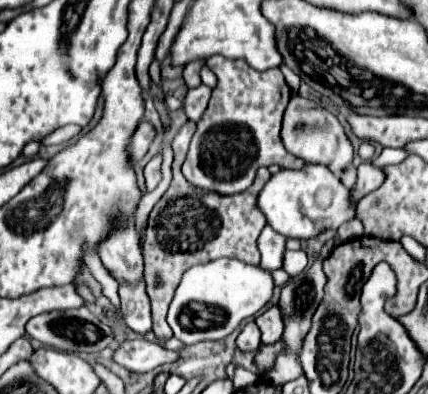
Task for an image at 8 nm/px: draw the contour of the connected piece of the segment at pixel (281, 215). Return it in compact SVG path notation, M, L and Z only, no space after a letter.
M305 164L301 170L279 170L259 194L259 208L265 214L269 226L287 238L313 238L325 228L337 230L343 222L353 218L349 206L349 190L341 180L319 164Z

